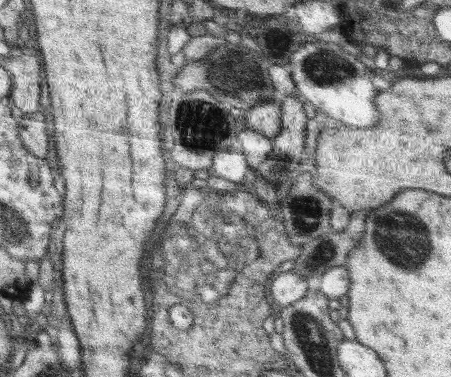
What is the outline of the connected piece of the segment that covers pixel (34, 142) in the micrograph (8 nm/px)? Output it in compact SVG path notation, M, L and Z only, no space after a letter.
M40 111L24 114L18 122L18 132L21 141L29 153L40 158L45 158L49 139L47 138L45 118Z

